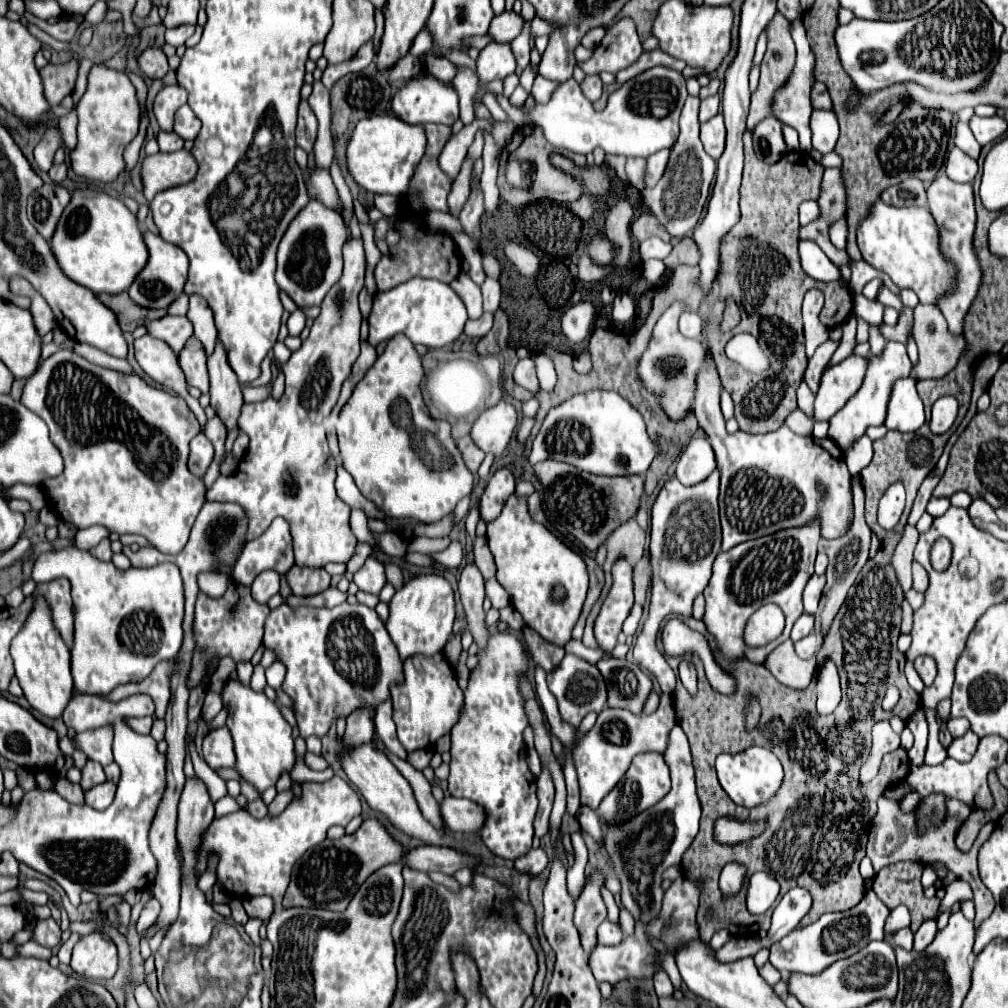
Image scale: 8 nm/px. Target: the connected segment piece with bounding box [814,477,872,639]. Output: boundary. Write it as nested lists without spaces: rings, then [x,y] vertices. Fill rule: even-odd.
[[[854,477],[854,485],[852,485],[852,491],[854,491],[854,509],[856,509],[856,519],[854,519],[854,525],[850,529],[850,533],[842,539],[834,539],[834,541],[828,541],[828,539],[822,539],[820,541],[820,549],[828,555],[830,559],[830,565],[828,565],[828,571],[826,571],[826,587],[824,587],[824,597],[820,601],[820,607],[816,611],[816,635],[822,639],[830,621],[834,619],[834,615],[838,613],[840,605],[844,603],[846,599],[846,593],[848,589],[854,585],[856,581],[856,575],[860,573],[860,569],[864,567],[864,563],[868,561],[868,543],[870,543],[870,527],[866,525],[864,521],[864,489],[862,489],[862,483],[860,483],[860,477]]]

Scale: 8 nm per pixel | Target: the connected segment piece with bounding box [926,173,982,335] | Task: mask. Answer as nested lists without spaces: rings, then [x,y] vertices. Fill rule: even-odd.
[[[940,173],[932,185],[928,187],[928,207],[936,219],[936,225],[940,229],[942,237],[942,251],[960,265],[960,281],[956,285],[956,293],[952,297],[946,297],[940,301],[940,309],[948,321],[952,335],[964,335],[964,317],[978,297],[978,291],[982,287],[982,267],[978,261],[978,253],[974,249],[974,231],[976,231],[976,209],[974,209],[974,195],[970,183],[954,183],[944,173]]]

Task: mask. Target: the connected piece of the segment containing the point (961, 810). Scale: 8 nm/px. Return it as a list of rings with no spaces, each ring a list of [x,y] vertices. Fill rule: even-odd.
[[[882,799],[880,801],[880,807],[878,807],[878,813],[876,817],[872,819],[872,827],[870,827],[870,833],[868,833],[868,857],[874,865],[874,871],[878,873],[882,867],[886,865],[892,865],[896,861],[906,861],[906,859],[912,859],[912,861],[924,861],[924,863],[932,863],[932,861],[940,861],[944,863],[950,871],[954,871],[960,879],[968,881],[972,891],[974,891],[974,905],[976,905],[976,919],[974,919],[974,927],[978,929],[982,925],[984,919],[990,917],[992,909],[994,909],[994,897],[992,893],[988,893],[986,885],[982,883],[980,879],[980,873],[978,873],[978,853],[982,843],[989,839],[992,832],[995,829],[996,824],[991,825],[991,832],[985,832],[985,834],[979,834],[975,844],[968,853],[960,853],[960,849],[956,849],[956,843],[954,843],[954,837],[956,837],[956,829],[962,825],[962,821],[970,815],[970,809],[966,805],[960,805],[960,801],[946,801],[946,817],[938,823],[938,825],[928,825],[922,833],[916,825],[916,811],[910,811],[910,813],[902,813],[900,809],[900,803],[902,799],[898,801],[888,801],[888,799]]]

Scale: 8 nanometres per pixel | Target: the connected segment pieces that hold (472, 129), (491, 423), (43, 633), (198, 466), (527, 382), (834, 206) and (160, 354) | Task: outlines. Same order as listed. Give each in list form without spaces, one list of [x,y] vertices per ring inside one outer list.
[[[474,119],[470,125],[462,127],[462,131],[458,135],[452,135],[448,139],[448,143],[444,145],[442,153],[438,155],[438,165],[450,179],[456,179],[456,175],[460,173],[460,167],[464,163],[468,147],[472,145],[478,129],[488,129],[490,131],[490,123],[482,121],[482,119]]]
[[[502,401],[490,409],[486,409],[474,423],[470,435],[474,439],[474,443],[484,451],[484,453],[492,453],[494,457],[502,455],[516,429],[518,429],[518,413],[514,409],[514,405]]]
[[[34,597],[32,611],[24,621],[18,635],[12,639],[10,655],[14,659],[16,677],[24,689],[28,703],[46,717],[60,717],[72,697],[72,675],[70,675],[70,653],[64,645],[60,631],[54,625],[52,609],[44,597]]]
[[[198,433],[190,441],[190,459],[188,459],[188,465],[190,465],[192,473],[204,475],[208,465],[210,465],[210,461],[212,461],[212,455],[214,455],[212,443],[208,441],[208,437],[204,433]]]
[[[522,359],[516,369],[514,369],[514,379],[520,387],[528,389],[532,395],[536,395],[540,391],[540,383],[538,383],[538,375],[536,375],[536,367],[532,359]]]
[[[830,167],[824,170],[822,178],[822,193],[820,193],[820,207],[828,217],[840,217],[846,211],[846,185],[842,179],[841,169]]]
[[[144,335],[140,339],[134,341],[134,355],[136,355],[136,361],[138,365],[156,381],[160,383],[162,387],[168,387],[172,391],[176,391],[180,397],[186,399],[188,407],[194,411],[196,419],[200,421],[202,429],[206,425],[206,415],[204,415],[204,409],[200,407],[198,399],[190,397],[188,393],[188,387],[186,387],[186,381],[184,381],[184,375],[182,375],[182,369],[176,361],[176,355],[172,353],[172,349],[152,337],[152,335]]]

